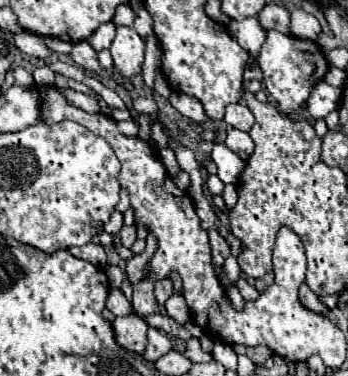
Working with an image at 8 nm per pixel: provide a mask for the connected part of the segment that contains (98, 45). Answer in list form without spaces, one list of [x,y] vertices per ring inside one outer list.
[[[105,22],[105,24],[101,24],[101,26],[87,38],[87,42],[99,52],[99,50],[103,50],[103,48],[109,48],[111,42],[113,42],[113,38],[115,38],[115,24],[113,24],[113,22]]]

